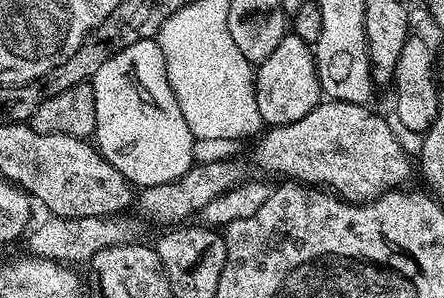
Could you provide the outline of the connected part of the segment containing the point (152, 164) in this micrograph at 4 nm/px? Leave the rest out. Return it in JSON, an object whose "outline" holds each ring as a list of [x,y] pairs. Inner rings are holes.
{"outline":[[[142,39],[121,49],[96,72],[91,86],[96,100],[96,148],[135,187],[146,189],[178,179],[194,164],[194,138],[167,78],[164,54],[157,39]]]}

